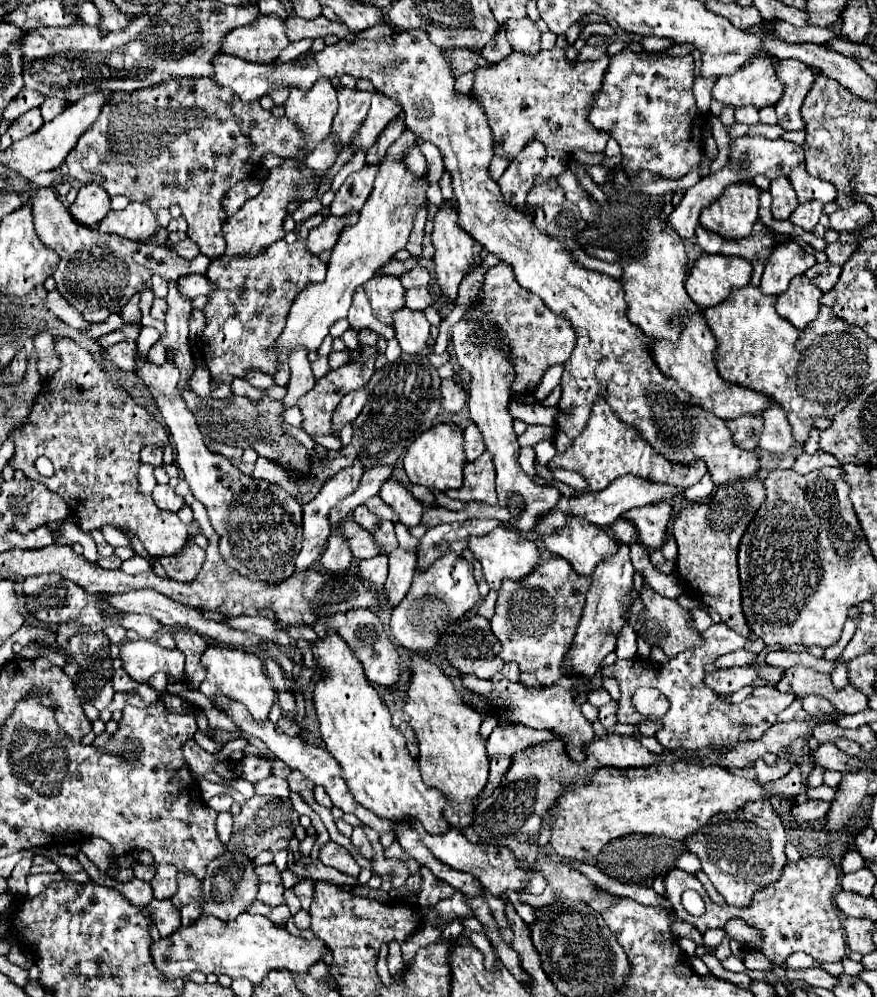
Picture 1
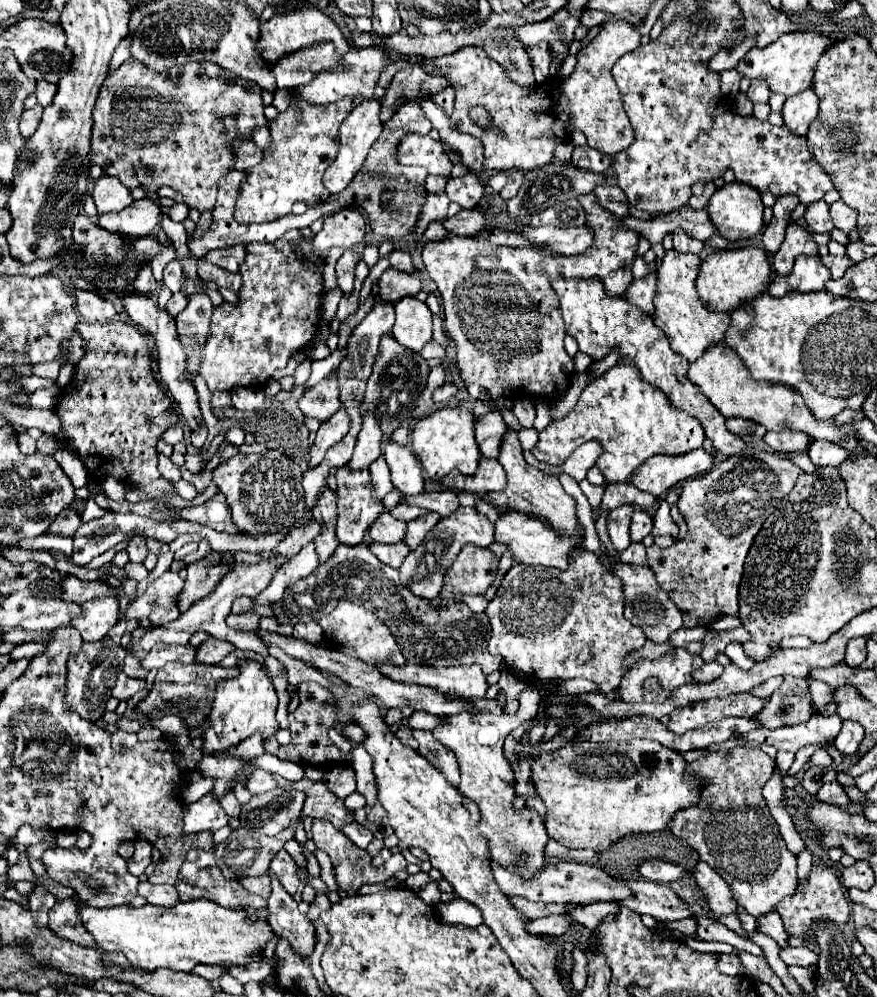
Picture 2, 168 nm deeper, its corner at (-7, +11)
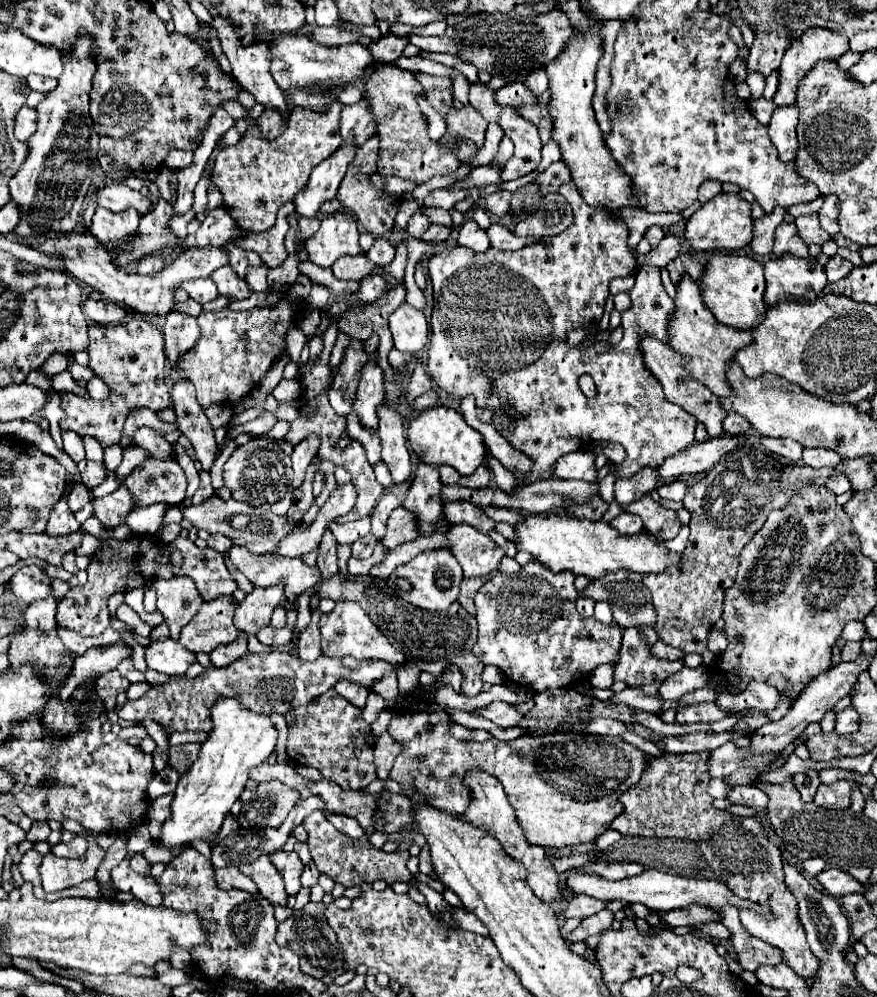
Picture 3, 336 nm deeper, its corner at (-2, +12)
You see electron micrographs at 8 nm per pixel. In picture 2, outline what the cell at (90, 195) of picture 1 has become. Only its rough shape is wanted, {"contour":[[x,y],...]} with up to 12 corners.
{"contour":[[113,176],[95,182],[99,214],[119,212],[133,202],[129,188]]}

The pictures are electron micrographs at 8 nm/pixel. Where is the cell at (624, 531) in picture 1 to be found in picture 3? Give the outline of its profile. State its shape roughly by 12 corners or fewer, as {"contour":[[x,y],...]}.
{"contour":[[620,513],[610,525],[624,535],[642,531],[642,519]]}

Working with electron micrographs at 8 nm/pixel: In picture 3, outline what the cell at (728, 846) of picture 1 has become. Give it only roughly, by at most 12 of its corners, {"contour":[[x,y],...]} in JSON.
{"contour":[[706,753],[648,757],[608,825],[696,841],[740,911],[804,981],[812,955],[758,819],[712,809]]}

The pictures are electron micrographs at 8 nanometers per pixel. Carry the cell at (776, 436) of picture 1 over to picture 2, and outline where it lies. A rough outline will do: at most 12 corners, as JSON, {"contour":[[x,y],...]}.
{"contour":[[791,428],[763,440],[779,454],[807,452],[809,438]]}

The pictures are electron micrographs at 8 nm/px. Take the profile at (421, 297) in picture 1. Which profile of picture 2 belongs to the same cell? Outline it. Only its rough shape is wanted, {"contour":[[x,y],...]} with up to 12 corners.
{"contour":[[387,268],[379,278],[381,300],[417,296],[423,282],[415,274]]}

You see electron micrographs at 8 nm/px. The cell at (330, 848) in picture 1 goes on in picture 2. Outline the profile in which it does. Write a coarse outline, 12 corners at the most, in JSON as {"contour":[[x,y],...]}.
{"contour":[[313,820],[313,842],[329,854],[343,890],[387,882],[407,866],[395,852],[373,868],[327,820]]}

